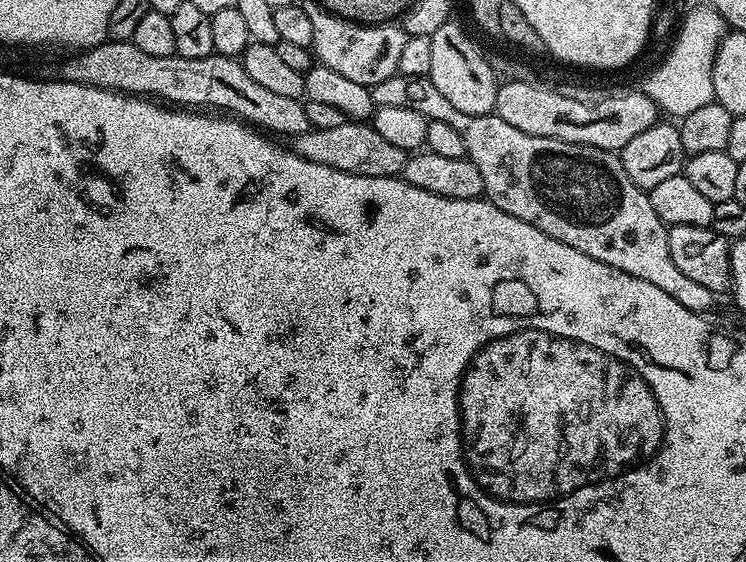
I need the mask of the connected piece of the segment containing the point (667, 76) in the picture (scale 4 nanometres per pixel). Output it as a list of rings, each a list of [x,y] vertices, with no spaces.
[[[700,2],[700,5],[689,7],[688,10],[691,15],[684,27],[684,34],[678,41],[671,42],[668,57],[649,74],[648,81],[642,84],[642,91],[653,100],[657,109],[661,113],[669,112],[670,115],[676,116],[672,118],[683,118],[686,114],[692,113],[693,110],[699,110],[702,106],[713,103],[712,67],[720,41],[726,35],[724,19],[713,8],[709,8],[707,3]]]

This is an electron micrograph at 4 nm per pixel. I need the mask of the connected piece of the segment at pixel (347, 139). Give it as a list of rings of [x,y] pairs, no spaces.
[[[345,122],[342,126],[333,126],[331,130],[309,127],[301,136],[295,137],[294,151],[310,162],[318,162],[322,166],[334,166],[334,170],[366,178],[400,176],[409,158],[409,153],[398,150],[398,146],[383,140],[378,135],[378,130],[374,130],[368,122]]]

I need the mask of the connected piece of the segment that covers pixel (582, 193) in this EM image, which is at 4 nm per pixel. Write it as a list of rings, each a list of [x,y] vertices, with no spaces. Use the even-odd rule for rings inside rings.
[[[397,74],[386,78],[386,82],[378,82],[371,85],[370,89],[376,108],[381,108],[382,106],[406,106],[409,110],[418,110],[418,114],[422,114],[429,121],[446,122],[451,129],[458,130],[462,140],[465,142],[468,159],[472,160],[474,166],[478,166],[479,172],[482,173],[484,196],[494,206],[498,206],[498,210],[506,210],[506,214],[514,214],[514,218],[522,218],[522,222],[530,222],[530,226],[538,226],[538,230],[542,230],[542,234],[550,234],[550,238],[558,238],[558,242],[566,242],[566,246],[574,246],[574,250],[582,250],[582,254],[590,254],[590,258],[598,258],[598,262],[606,262],[606,266],[614,266],[614,270],[622,270],[634,278],[642,278],[642,282],[654,282],[654,286],[658,286],[658,290],[666,290],[666,294],[670,294],[670,298],[674,298],[674,302],[682,302],[682,306],[686,306],[686,310],[701,314],[708,314],[708,311],[711,310],[714,293],[706,290],[706,286],[686,278],[686,274],[682,274],[682,270],[678,270],[678,266],[674,266],[674,258],[670,258],[668,228],[658,218],[658,214],[654,214],[654,206],[650,206],[650,198],[647,191],[634,186],[634,182],[630,182],[630,174],[626,174],[626,170],[622,170],[622,162],[617,153],[598,150],[594,146],[562,142],[558,138],[538,138],[538,134],[526,134],[523,130],[516,129],[515,126],[509,126],[495,114],[462,114],[462,110],[454,110],[454,105],[442,95],[438,90],[438,86],[434,86],[434,82],[429,80],[427,76],[402,76]]]

